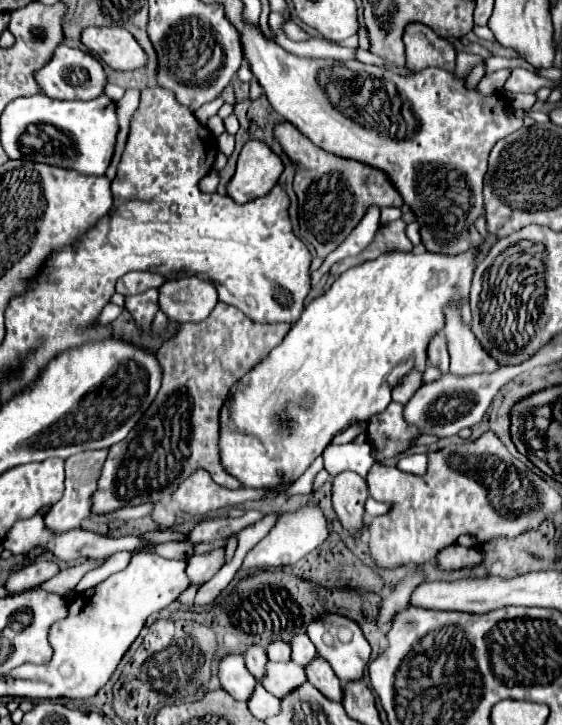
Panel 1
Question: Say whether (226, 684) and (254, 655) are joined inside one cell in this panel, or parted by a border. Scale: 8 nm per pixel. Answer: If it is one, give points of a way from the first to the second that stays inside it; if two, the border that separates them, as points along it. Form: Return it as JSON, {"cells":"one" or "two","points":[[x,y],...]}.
{"cells":"two","points":[[242,654],[245,664],[247,665],[247,670],[249,670],[249,672],[256,679],[259,680]]}

